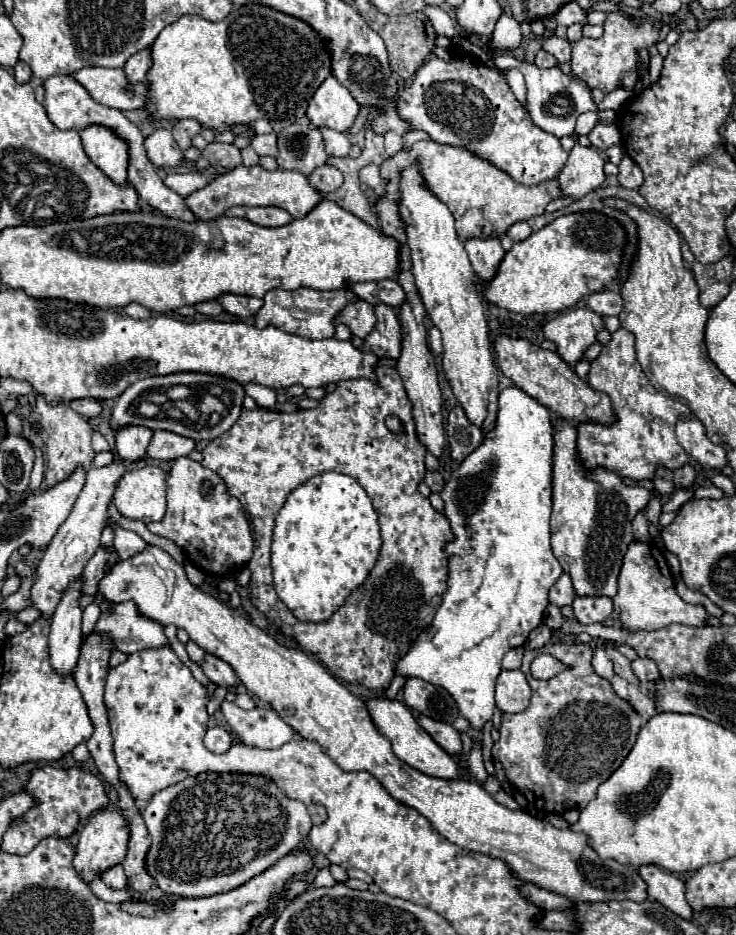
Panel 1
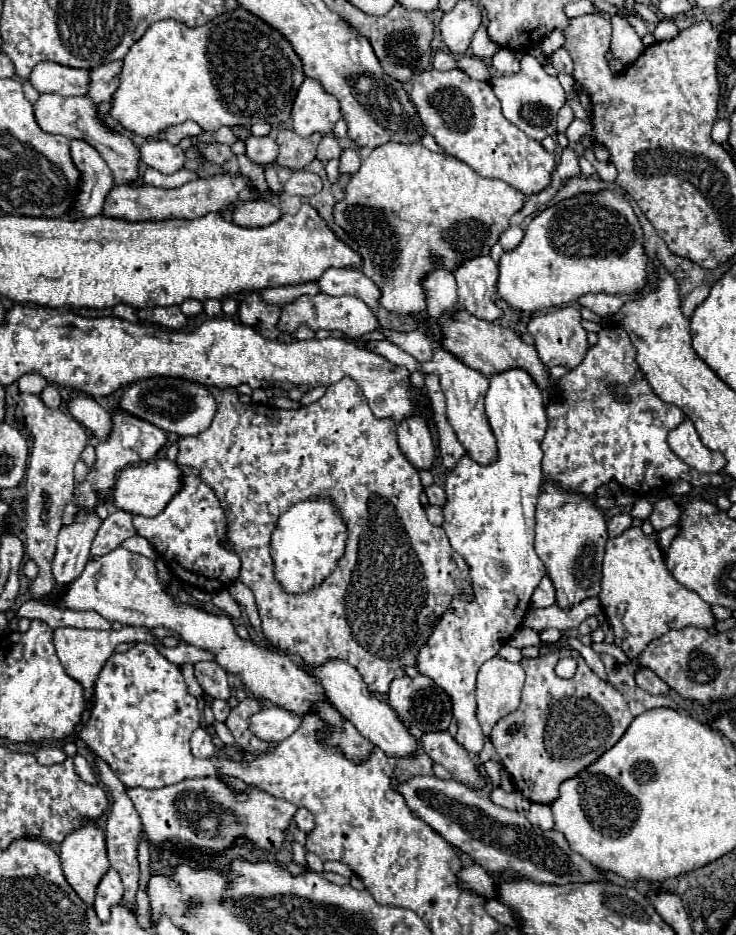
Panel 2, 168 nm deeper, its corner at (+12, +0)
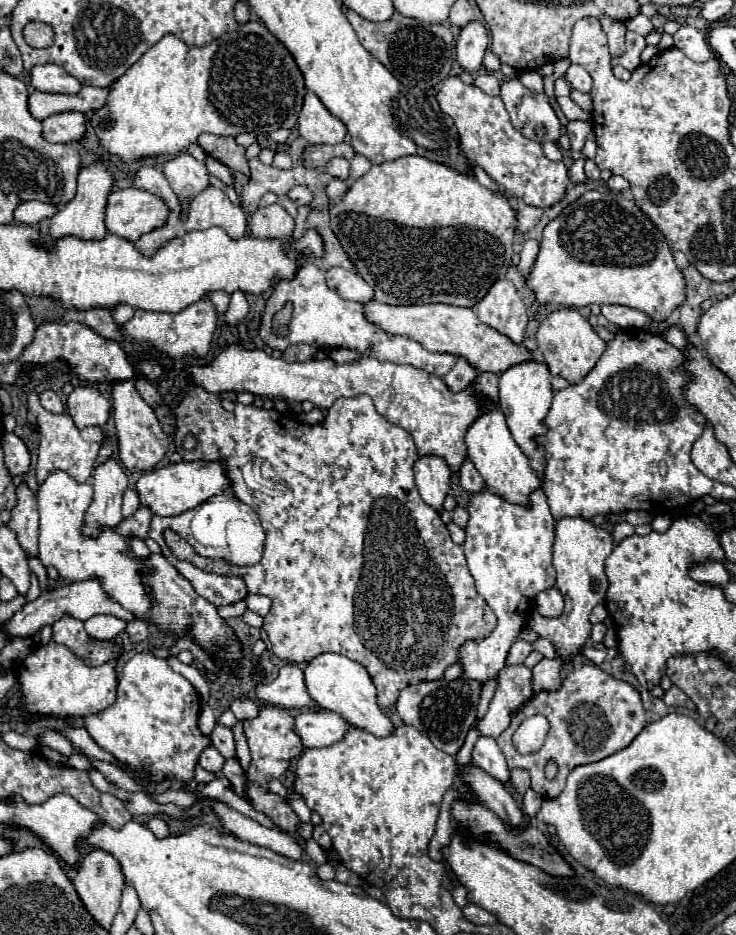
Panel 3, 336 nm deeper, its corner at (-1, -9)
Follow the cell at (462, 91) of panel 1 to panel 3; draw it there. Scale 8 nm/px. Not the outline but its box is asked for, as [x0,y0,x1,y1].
[437,78,569,208]

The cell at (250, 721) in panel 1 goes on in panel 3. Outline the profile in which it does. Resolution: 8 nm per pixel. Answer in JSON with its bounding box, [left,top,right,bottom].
[295,712,351,748]

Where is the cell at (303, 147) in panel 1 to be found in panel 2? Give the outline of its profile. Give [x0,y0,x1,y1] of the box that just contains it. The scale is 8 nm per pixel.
[276,129,322,171]

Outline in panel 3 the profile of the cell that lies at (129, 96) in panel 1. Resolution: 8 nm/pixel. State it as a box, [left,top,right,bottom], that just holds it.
[31,64,81,94]

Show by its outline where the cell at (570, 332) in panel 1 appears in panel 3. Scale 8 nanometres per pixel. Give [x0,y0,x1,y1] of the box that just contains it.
[537,308,607,384]

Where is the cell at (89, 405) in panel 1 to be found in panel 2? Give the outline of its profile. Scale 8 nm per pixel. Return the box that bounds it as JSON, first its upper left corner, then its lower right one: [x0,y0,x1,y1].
[40,385,62,409]

